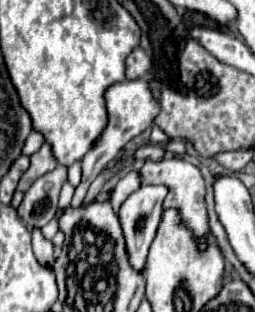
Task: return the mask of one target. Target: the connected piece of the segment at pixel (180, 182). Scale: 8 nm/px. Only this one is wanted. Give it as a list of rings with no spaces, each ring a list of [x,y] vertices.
[[[165,158],[159,164],[149,159],[141,168],[141,176],[143,176],[143,184],[165,184],[169,188],[169,194],[163,202],[163,208],[179,208],[183,222],[199,238],[199,248],[205,248],[203,234],[209,230],[209,224],[207,224],[207,210],[205,210],[205,200],[203,200],[203,186],[205,184],[203,184],[201,172],[193,164],[189,164],[181,158]]]

